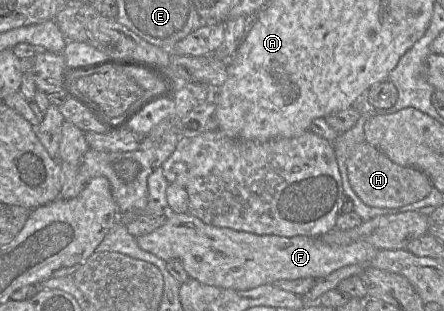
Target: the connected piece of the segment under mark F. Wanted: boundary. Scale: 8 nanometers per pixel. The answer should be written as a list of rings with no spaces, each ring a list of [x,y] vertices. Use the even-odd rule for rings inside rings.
[[[169,213],[163,226],[136,241],[142,250],[166,262],[178,260],[190,278],[233,290],[250,290],[277,280],[326,277],[348,265],[369,265],[379,251],[367,242],[330,246],[320,237],[256,235],[212,226],[188,213]]]

